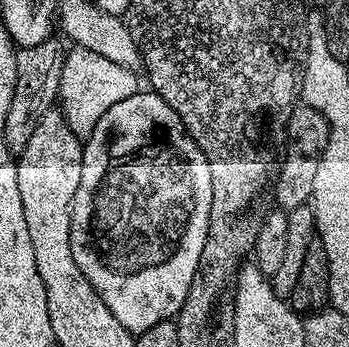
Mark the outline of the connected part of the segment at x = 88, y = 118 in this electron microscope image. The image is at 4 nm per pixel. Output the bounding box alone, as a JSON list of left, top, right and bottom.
[56,47,140,138]

